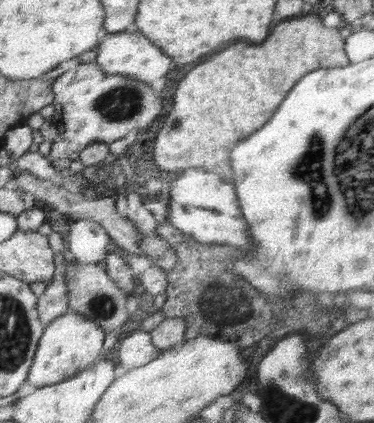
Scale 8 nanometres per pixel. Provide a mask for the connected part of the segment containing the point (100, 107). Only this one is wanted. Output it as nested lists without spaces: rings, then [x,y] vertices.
[[[97,61],[79,63],[70,69],[57,80],[54,90],[57,96],[51,121],[58,130],[58,137],[48,156],[51,160],[70,158],[74,152],[81,153],[94,143],[110,145],[130,138],[136,131],[150,127],[164,110],[164,102],[156,96],[152,84],[125,74],[109,74]]]

